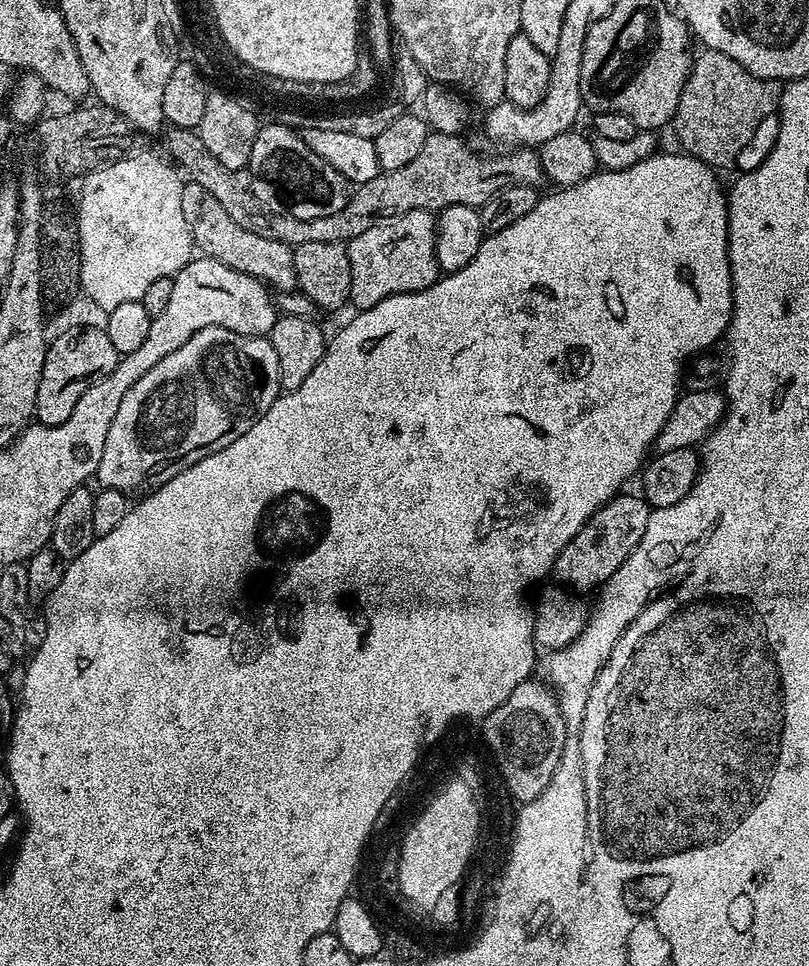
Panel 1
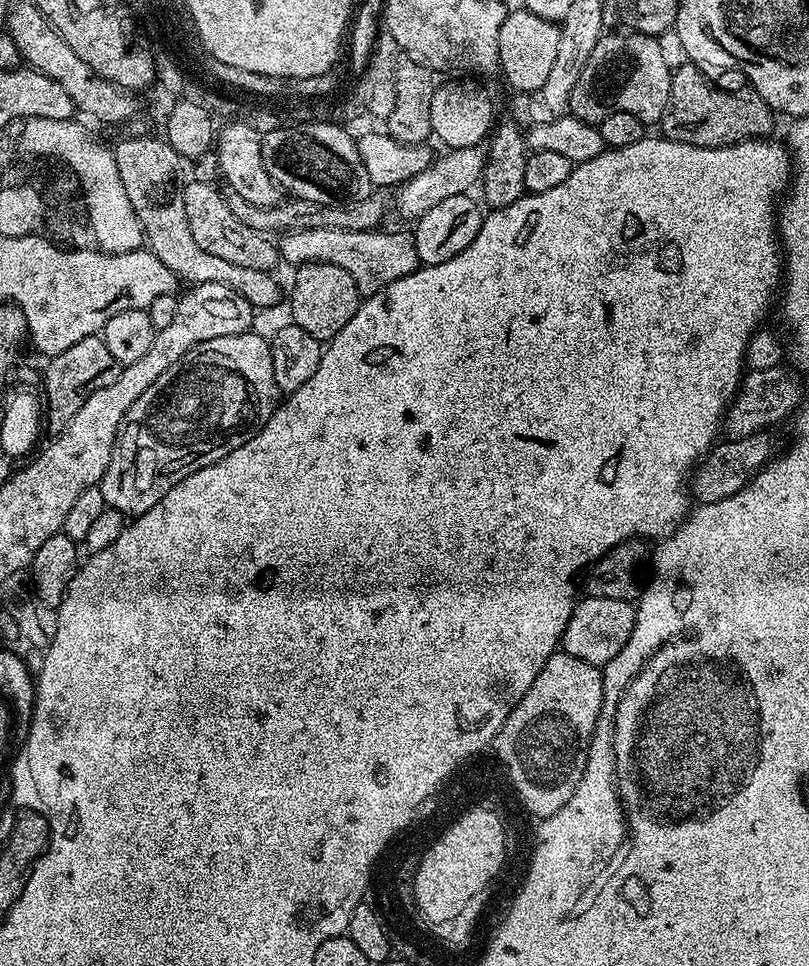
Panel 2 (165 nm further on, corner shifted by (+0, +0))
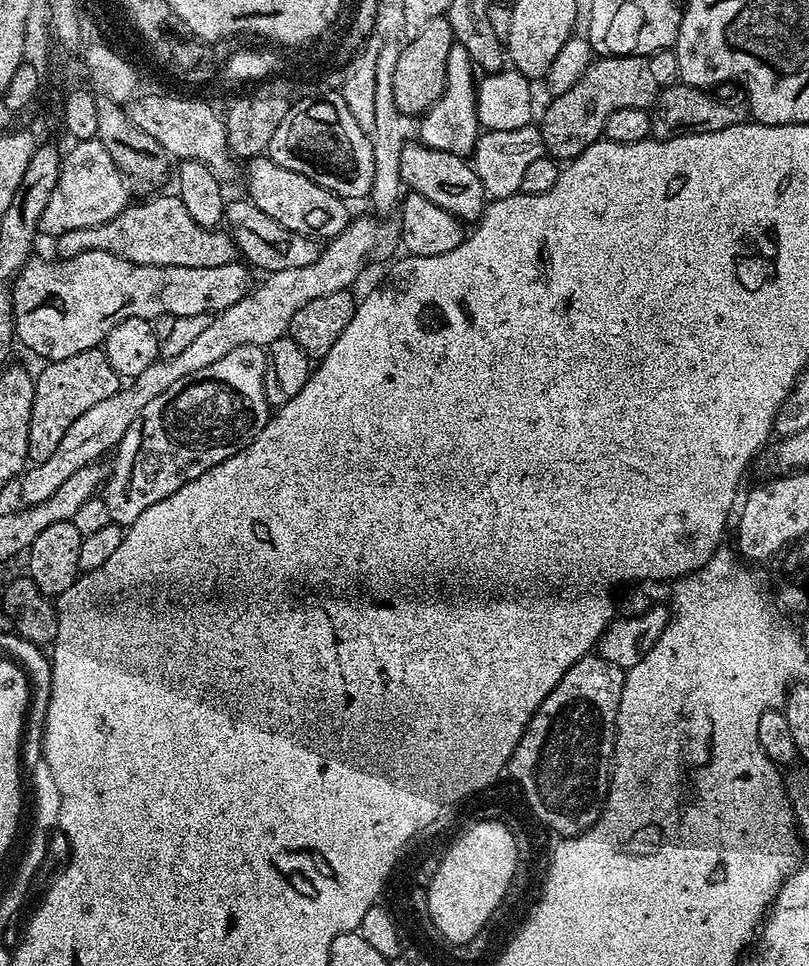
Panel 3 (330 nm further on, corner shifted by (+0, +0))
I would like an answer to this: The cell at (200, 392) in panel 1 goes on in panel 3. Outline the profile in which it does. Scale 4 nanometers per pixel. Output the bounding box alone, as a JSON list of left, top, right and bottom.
[102,346,270,524]

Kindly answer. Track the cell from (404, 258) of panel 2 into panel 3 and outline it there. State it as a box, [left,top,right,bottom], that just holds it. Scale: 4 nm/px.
[224,198,321,273]

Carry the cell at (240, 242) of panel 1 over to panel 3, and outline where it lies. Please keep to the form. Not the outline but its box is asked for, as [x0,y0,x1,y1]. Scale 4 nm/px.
[55,194,238,266]

